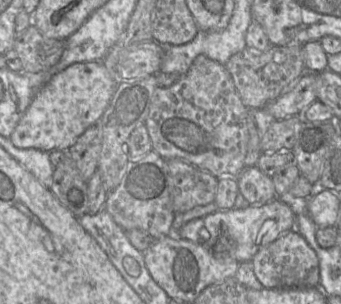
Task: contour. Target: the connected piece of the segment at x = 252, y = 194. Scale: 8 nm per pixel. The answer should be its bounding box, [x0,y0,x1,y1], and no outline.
[236,166,277,205]

